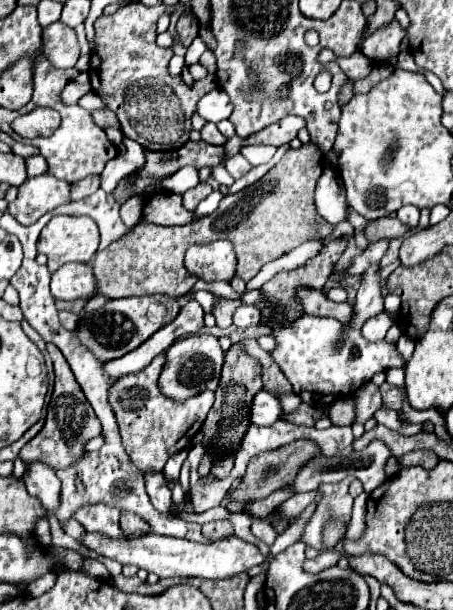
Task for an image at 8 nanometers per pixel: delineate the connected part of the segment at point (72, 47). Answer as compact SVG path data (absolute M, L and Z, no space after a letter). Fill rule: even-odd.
M56 21L42 31L42 43L44 43L44 55L56 69L68 69L76 65L80 47L74 29Z

